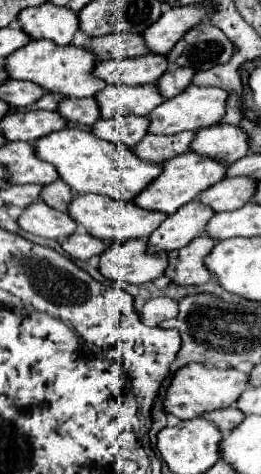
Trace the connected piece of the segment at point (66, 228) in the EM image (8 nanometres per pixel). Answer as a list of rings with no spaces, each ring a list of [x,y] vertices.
[[[41,199],[27,207],[27,211],[17,219],[21,229],[33,235],[49,237],[49,239],[61,239],[75,231],[77,223],[69,213],[61,213],[57,209],[51,209]]]

